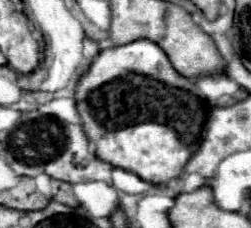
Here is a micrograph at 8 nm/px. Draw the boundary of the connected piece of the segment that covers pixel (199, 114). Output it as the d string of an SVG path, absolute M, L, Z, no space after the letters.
M135 40L125 46L115 46L101 50L93 60L91 68L79 80L75 88L75 98L79 104L79 114L83 120L83 130L91 142L97 146L97 156L129 172L135 172L141 180L151 184L167 184L177 178L193 152L197 152L209 108L203 98L197 96L195 82L183 78L169 62L167 54L151 40Z

